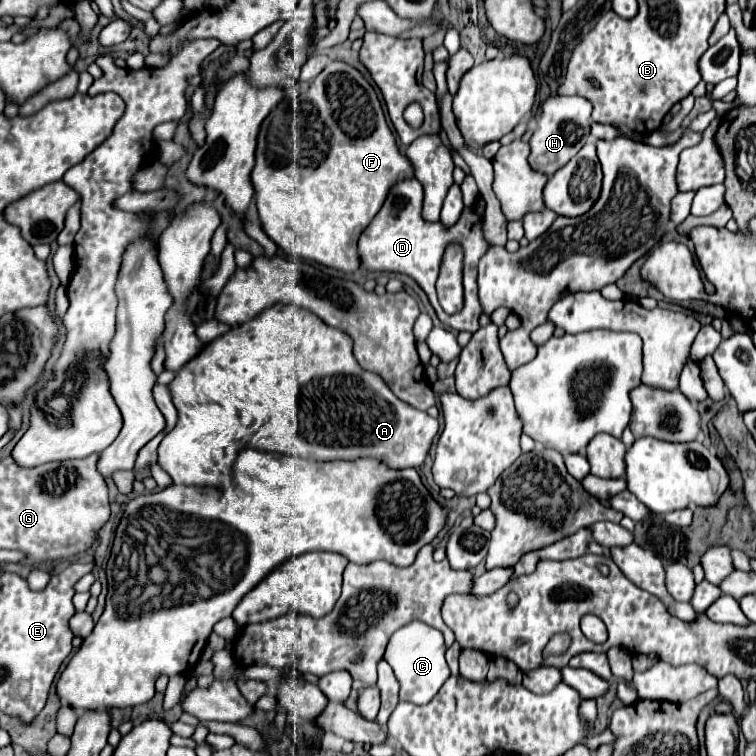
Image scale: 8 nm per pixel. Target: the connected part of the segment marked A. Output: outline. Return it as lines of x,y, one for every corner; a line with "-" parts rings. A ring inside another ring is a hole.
278,303
274,307
268,307
254,319
240,323
238,327
232,327
228,333
224,333
218,339
204,345
204,349
196,357
192,357
188,363
182,365
182,369
176,373
176,377
168,383
168,391
178,409
178,425
162,439
162,443
158,447
158,463
174,479
176,485
188,485
188,487
214,487
214,489
224,491
224,487
228,487
232,483
230,481
232,467
234,467
236,455
242,449
258,449
258,451
274,451
274,453
286,453
286,455
296,455
296,457
312,457
316,461
334,461
334,459
352,461
358,457
372,457
372,459
380,459
382,463
386,463
392,469
408,469
408,467
418,469
424,463
424,459
428,457
432,441
440,429
438,419
434,419
426,411
420,411
420,409
404,403
402,399
398,399
392,393
392,389
386,385
386,381
380,379
380,375
364,371
358,365
358,361
352,355
350,337
346,333
326,325
312,311
300,309
300,307
294,307
288,303

